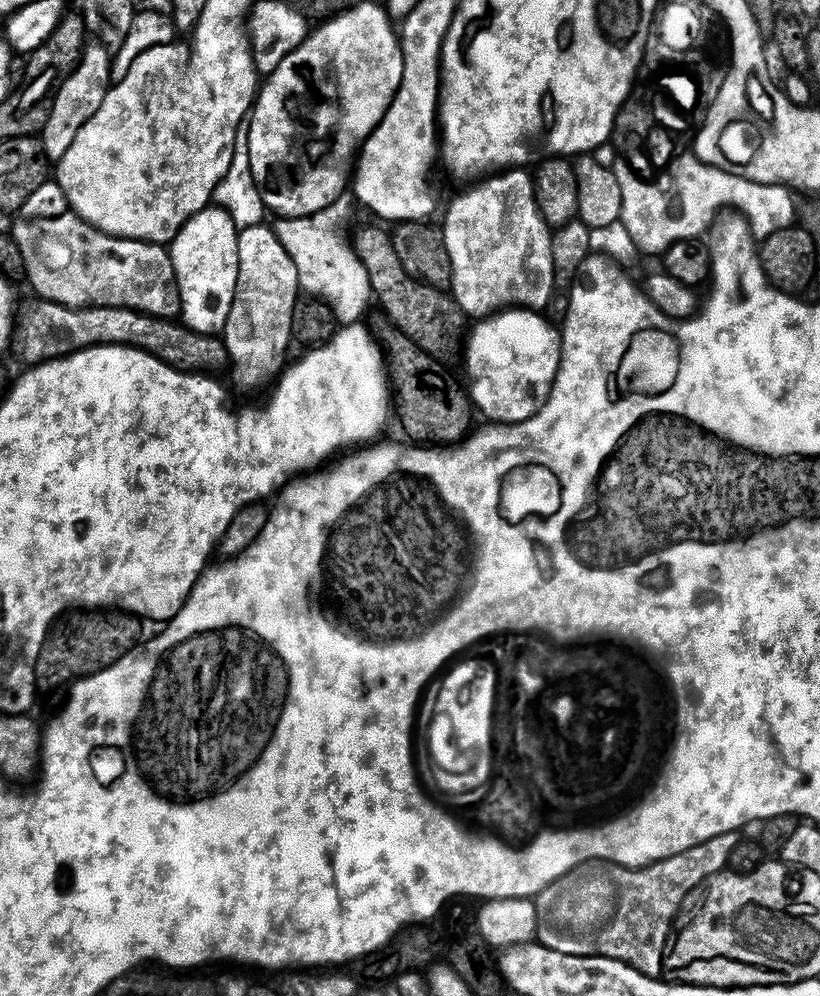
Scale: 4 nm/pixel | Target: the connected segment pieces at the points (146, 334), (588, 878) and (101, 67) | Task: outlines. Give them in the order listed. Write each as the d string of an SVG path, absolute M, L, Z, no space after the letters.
M37 299L24 313L19 313L14 324L14 352L25 360L25 365L35 366L49 360L59 360L62 356L71 356L84 348L103 348L110 344L119 344L121 348L140 348L158 358L179 372L193 374L220 374L230 364L228 348L219 335L203 336L194 330L185 328L176 320L161 320L158 316L147 316L144 312L135 312L132 308L64 308L61 304L52 304L49 300Z
M594 859L572 869L560 880L553 881L535 897L538 940L545 948L559 954L601 956L616 960L622 958L622 963L628 964L634 970L646 976L659 977L664 972L664 953L670 944L674 921L671 918L638 918L636 912L664 910L668 914L666 902L672 902L672 894L664 894L664 882L658 884L656 874L648 867L623 868L620 864Z
M96 46L89 47L70 74L63 77L64 85L56 92L56 101L48 112L48 121L45 119L42 124L44 155L49 161L58 162L64 157L66 150L70 150L74 138L78 138L78 130L82 130L82 126L86 126L88 119L100 109L113 83L113 65L110 60L100 60L99 50Z

